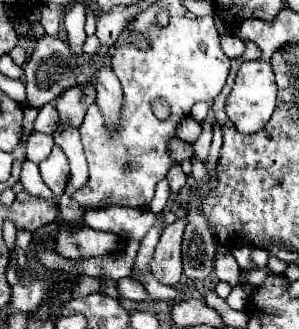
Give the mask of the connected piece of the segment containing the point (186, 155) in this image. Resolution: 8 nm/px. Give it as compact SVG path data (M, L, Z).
M173 138L169 142L169 148L171 148L171 158L175 158L177 162L183 162L183 160L189 160L193 156L193 148L191 144L179 140L179 138Z

